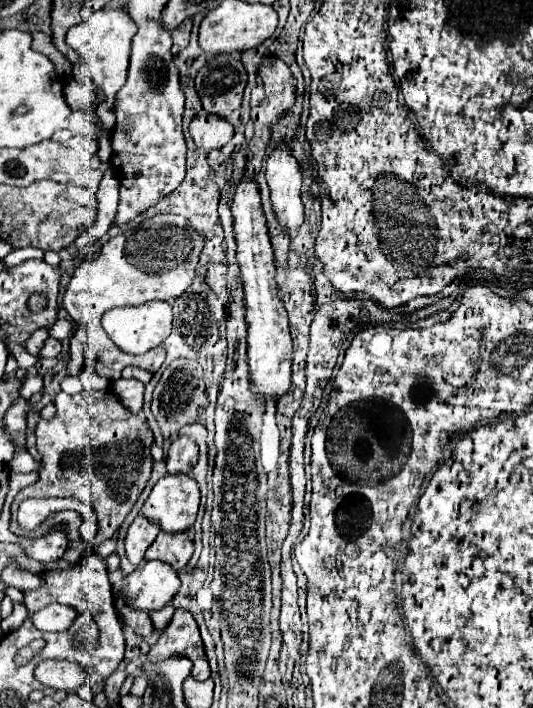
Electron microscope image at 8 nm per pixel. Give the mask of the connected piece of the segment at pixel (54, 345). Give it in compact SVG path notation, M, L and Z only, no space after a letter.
M47 338L45 346L41 350L41 356L43 358L55 358L55 356L59 356L59 352L61 352L61 342L55 338Z

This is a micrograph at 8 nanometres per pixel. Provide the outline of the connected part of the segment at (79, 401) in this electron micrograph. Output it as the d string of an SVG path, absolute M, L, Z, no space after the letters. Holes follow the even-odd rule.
M89 390L73 396L59 392L55 406L55 418L41 418L37 424L37 450L41 454L43 468L39 470L39 482L17 494L11 506L11 530L21 534L15 514L19 502L25 498L77 498L95 508L99 532L93 544L99 546L119 530L151 476L149 448L153 444L153 432L147 420L139 414L131 414L111 390ZM91 486L115 490L115 500L99 500Z

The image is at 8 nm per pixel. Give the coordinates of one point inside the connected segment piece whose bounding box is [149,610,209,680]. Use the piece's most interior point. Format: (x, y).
(181, 636)

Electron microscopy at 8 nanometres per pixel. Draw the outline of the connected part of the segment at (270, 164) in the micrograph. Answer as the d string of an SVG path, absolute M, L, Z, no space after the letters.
M277 146L267 158L267 184L271 190L271 204L281 228L287 234L297 232L305 220L305 210L299 196L301 172L287 146Z

